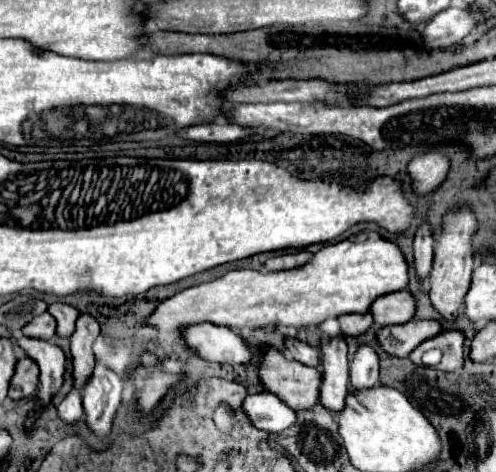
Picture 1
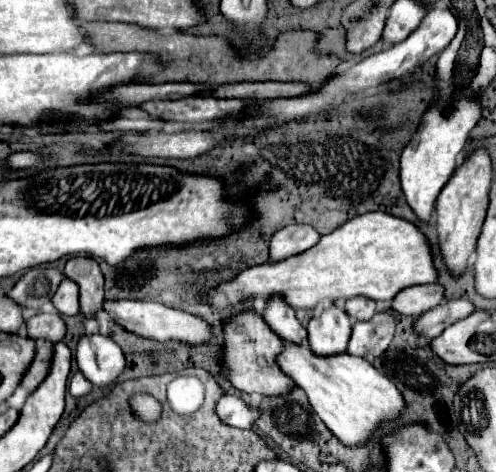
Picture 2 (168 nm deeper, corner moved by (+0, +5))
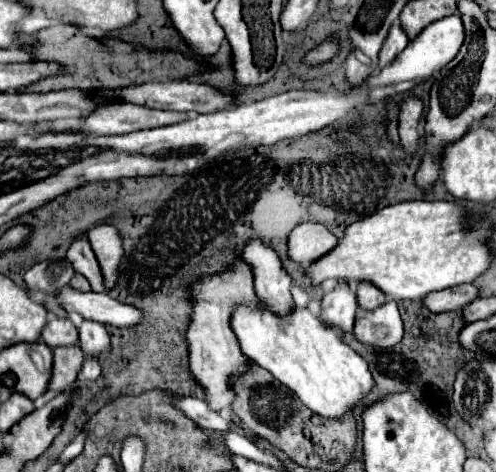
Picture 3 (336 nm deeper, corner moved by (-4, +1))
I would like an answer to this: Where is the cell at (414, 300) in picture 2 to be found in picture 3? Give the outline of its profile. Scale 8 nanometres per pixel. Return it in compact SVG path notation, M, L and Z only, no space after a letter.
M456 285L438 293L430 293L424 299L424 305L428 309L434 309L434 313L442 311L460 311L464 305L470 305L478 299L478 287L476 285Z

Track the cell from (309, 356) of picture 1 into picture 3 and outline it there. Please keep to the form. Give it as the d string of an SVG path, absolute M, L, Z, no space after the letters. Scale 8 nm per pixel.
M248 239L242 249L244 261L254 273L254 289L258 297L278 315L286 315L294 301L290 295L292 277L286 273L278 253L262 239Z

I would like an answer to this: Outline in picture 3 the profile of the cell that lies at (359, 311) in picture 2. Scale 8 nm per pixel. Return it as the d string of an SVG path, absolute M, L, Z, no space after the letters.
M360 281L356 287L356 295L358 295L360 307L364 307L364 309L376 309L378 305L388 301L388 297L370 281Z

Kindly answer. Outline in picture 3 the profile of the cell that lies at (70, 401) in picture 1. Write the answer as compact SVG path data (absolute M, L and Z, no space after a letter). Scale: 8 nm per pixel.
M86 357L84 365L82 365L82 375L90 381L96 381L100 375L100 363L96 357Z

